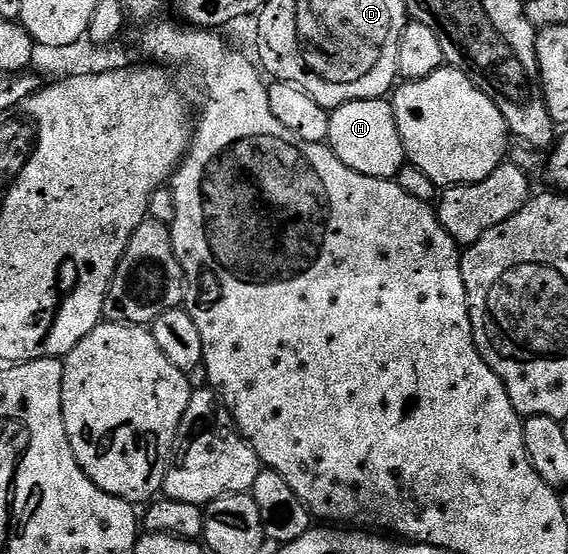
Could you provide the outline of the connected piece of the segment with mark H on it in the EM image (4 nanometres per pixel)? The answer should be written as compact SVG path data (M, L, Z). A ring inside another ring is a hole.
M384 98L355 100L340 108L331 109L327 143L333 154L346 166L350 166L350 170L358 170L358 174L366 174L370 178L391 180L406 163L404 143L398 134L394 110Z

